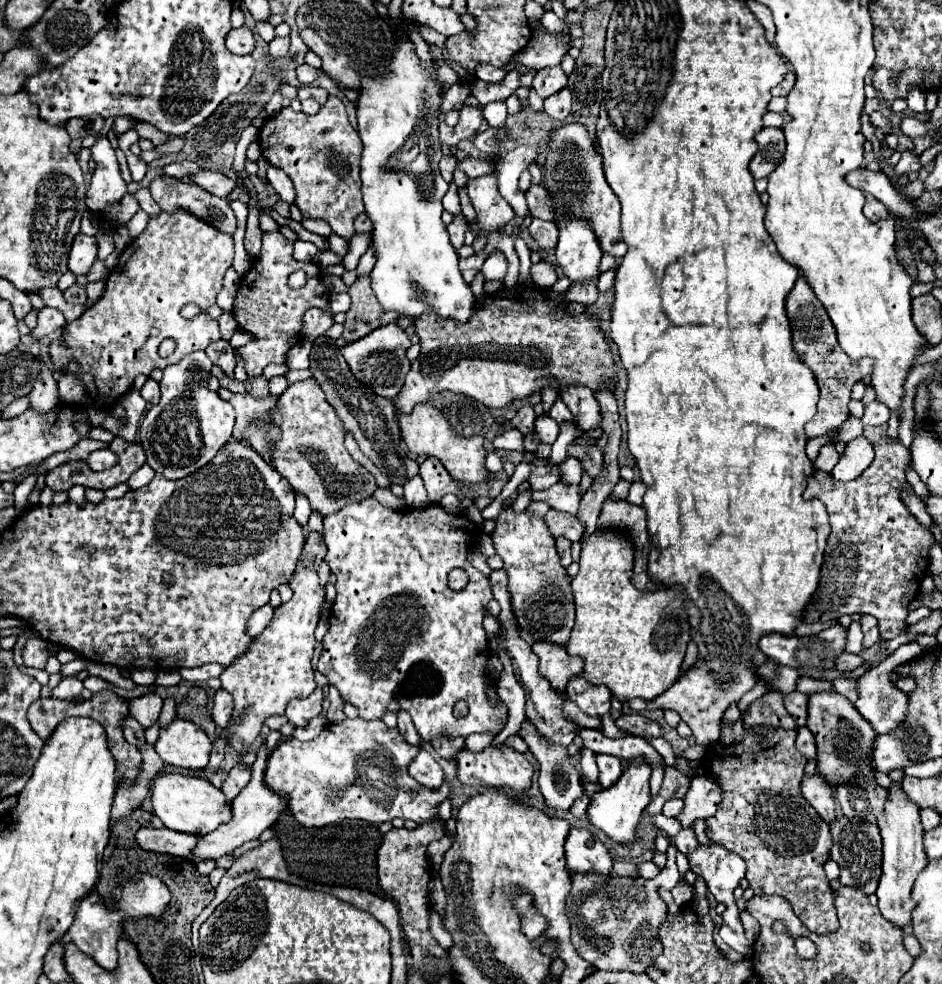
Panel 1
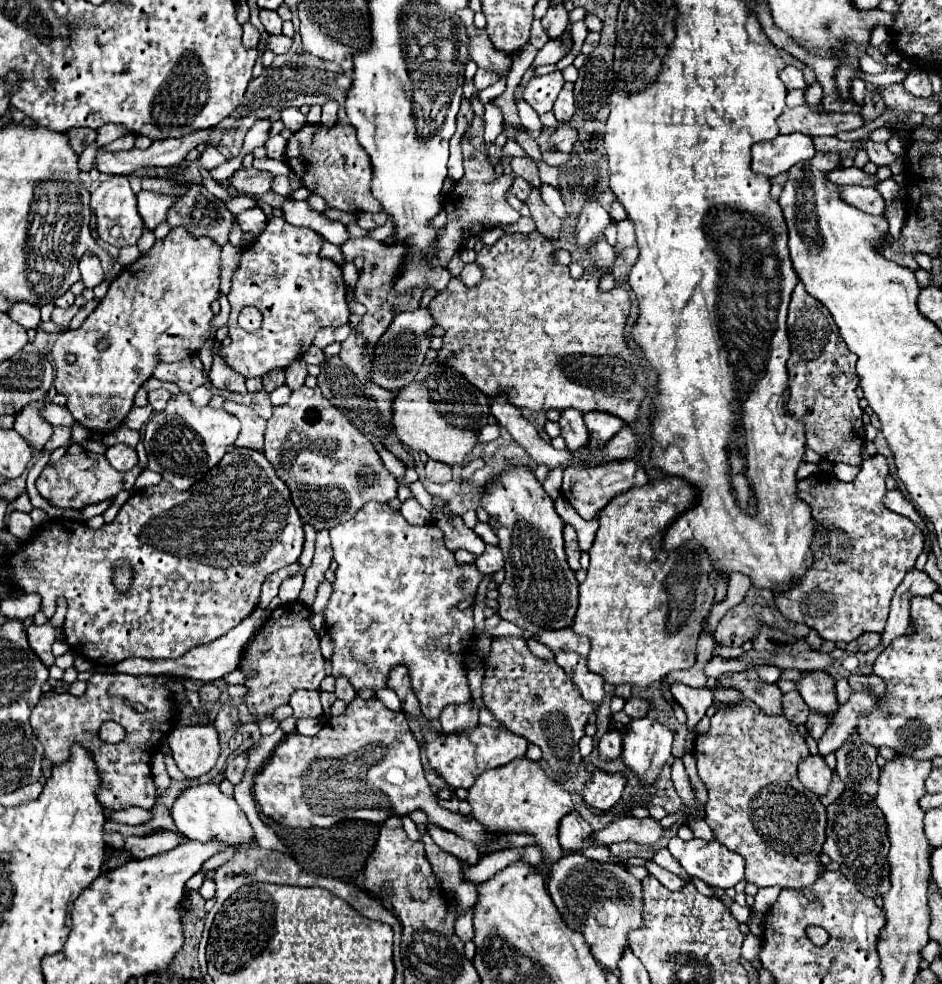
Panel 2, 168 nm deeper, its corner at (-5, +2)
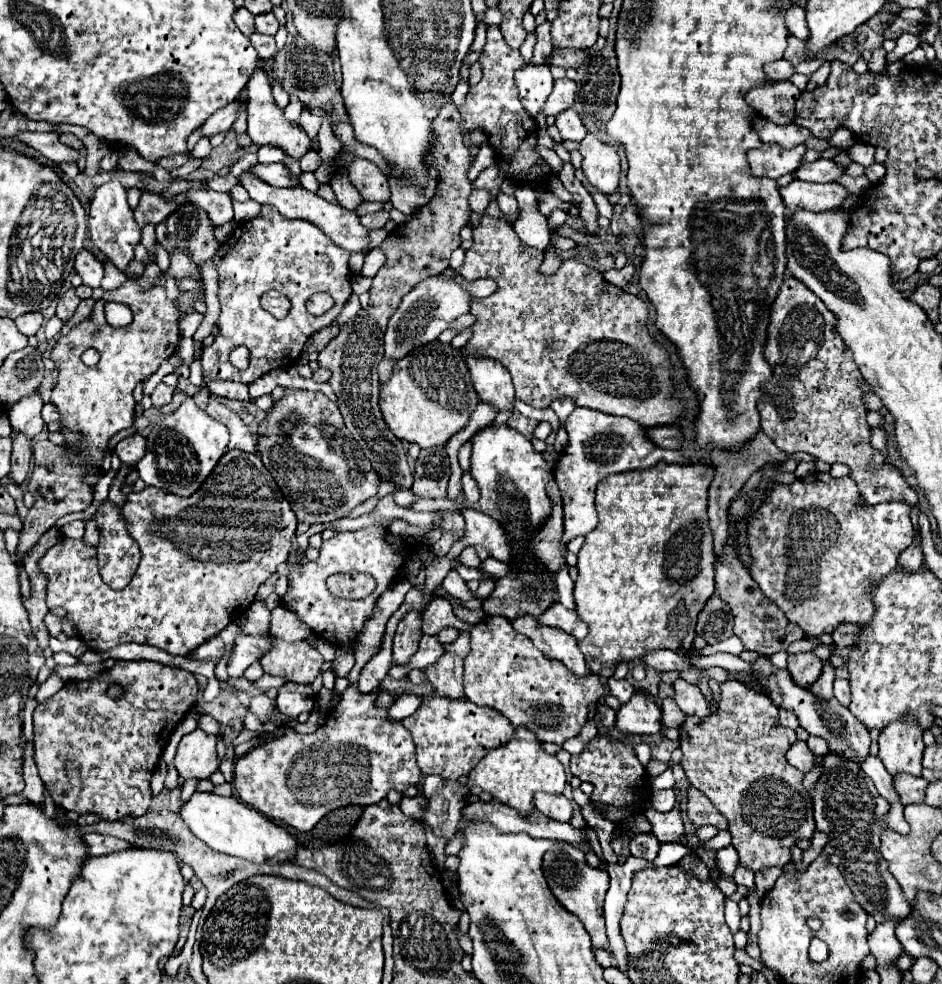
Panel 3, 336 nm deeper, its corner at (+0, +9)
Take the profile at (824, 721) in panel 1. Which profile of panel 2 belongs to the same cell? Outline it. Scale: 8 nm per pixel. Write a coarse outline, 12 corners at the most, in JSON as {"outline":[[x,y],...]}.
{"outline":[[811,671],[797,691],[811,711],[833,721],[837,715],[835,679]]}

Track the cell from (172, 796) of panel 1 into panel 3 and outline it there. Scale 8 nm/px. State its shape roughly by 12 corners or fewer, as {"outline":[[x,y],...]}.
{"outline":[[194,792],[180,810],[212,850],[284,864],[298,842],[236,798]]}

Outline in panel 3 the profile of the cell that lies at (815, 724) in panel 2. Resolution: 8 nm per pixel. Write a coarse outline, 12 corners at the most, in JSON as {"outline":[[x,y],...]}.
{"outline":[[824,662],[820,680],[810,690],[822,700],[832,696],[834,666]]}

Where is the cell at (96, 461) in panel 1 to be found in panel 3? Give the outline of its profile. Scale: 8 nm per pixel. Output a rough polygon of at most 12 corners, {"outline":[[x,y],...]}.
{"outline":[[140,434],[120,440],[114,448],[126,464],[144,458],[146,440]]}

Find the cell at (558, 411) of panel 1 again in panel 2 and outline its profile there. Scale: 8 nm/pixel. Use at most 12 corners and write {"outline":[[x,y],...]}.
{"outline":[[561,411],[561,437],[569,451],[587,447],[583,413]]}

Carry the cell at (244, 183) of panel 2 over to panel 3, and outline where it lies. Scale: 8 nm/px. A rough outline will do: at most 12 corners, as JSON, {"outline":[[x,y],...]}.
{"outline":[[256,164],[250,168],[260,180],[278,186],[300,186],[286,164]]}

